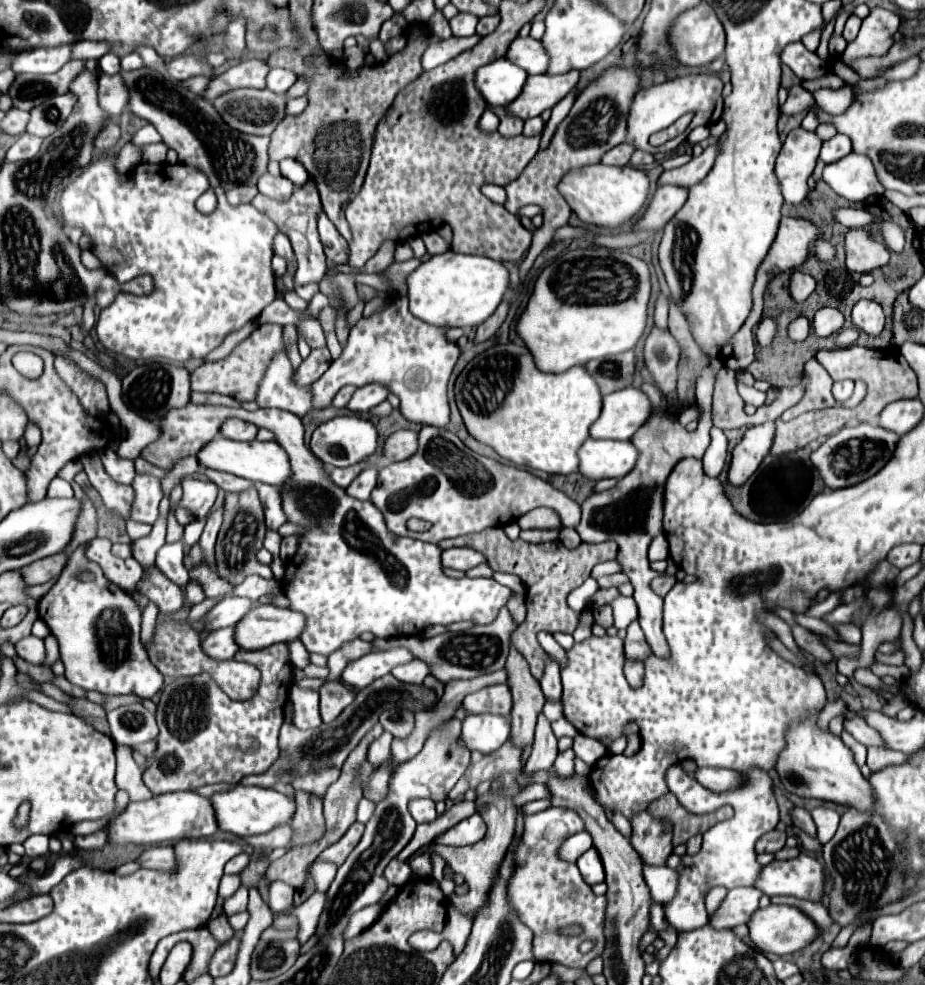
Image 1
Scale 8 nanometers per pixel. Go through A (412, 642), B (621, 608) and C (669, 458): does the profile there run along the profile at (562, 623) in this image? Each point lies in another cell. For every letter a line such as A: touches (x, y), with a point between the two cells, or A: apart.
A: touches (511, 635)
B: apart
C: touches (604, 541)

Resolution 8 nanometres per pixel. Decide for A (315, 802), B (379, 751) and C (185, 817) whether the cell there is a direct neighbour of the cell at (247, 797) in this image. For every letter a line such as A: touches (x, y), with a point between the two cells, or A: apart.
A: touches (297, 811)
B: apart
C: touches (215, 813)

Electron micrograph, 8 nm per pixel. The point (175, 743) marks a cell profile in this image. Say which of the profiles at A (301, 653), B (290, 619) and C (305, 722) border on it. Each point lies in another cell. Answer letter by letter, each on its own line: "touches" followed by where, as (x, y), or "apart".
A: touches (288, 655)
B: touches (263, 647)
C: touches (288, 692)

